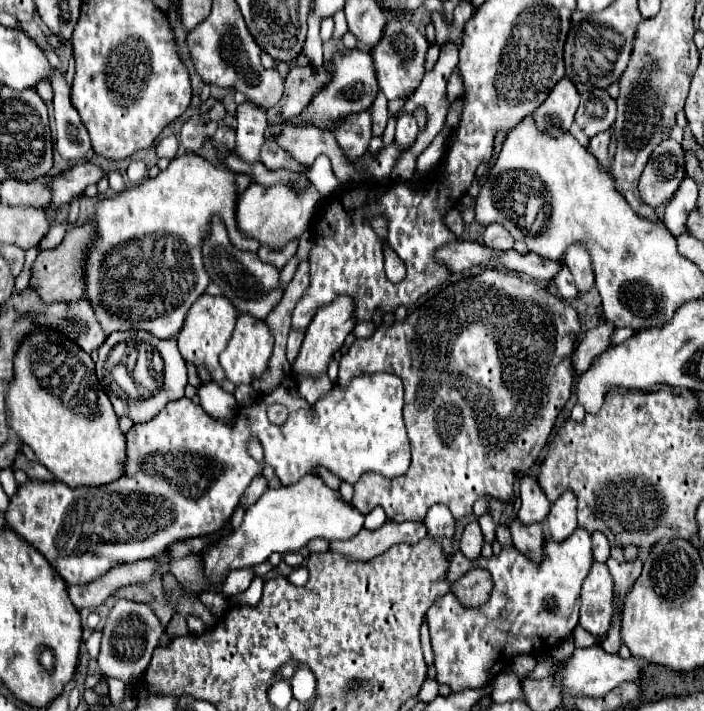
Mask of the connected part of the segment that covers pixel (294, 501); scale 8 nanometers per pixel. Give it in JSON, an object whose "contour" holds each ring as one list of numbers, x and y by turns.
{"contour":[[306,474,292,486,266,490,250,508,246,508,244,522,234,534,220,538,214,546,202,552,206,576,214,582,214,586,220,586,226,574,234,568,252,568,268,560,272,552,298,552,314,538,328,542,350,540,360,532,362,524,364,516,354,510,350,502,344,502,342,496,336,490,328,488,320,476]]}

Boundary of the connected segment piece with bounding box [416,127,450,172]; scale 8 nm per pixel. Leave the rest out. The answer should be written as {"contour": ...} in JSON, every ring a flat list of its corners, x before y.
{"contour":[[445,127,432,141,432,143,418,156,416,160,416,170,419,172,427,172,435,165,443,156,445,143,437,143,441,136,446,139,446,134,449,134,450,129]]}

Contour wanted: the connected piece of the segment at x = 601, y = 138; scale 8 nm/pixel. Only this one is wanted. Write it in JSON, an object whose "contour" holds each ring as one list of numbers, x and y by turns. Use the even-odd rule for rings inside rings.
{"contour":[[602,132,602,134,596,134,592,140,590,140,590,152,594,156,598,156,600,160,600,166,602,168,610,168,610,162,608,162,608,144,610,144,610,132]]}

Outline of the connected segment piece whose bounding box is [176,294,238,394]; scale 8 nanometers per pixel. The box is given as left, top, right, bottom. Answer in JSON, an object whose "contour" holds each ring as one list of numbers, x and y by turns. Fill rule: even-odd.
{"contour":[[202,294,198,298,198,302,194,302,186,314,186,320,184,320,184,326,182,330,178,332,178,348,184,356,186,362,194,364,196,368,202,366,210,372,212,380,218,382,226,392,234,394,234,386,230,386,230,382,224,382,226,380,226,374,222,374,222,366,218,362,218,356,220,352,226,348,230,336,232,336,232,330,234,330,234,324,236,324,236,310,234,306,230,306,230,302,226,302,224,296,208,296,208,294]]}

